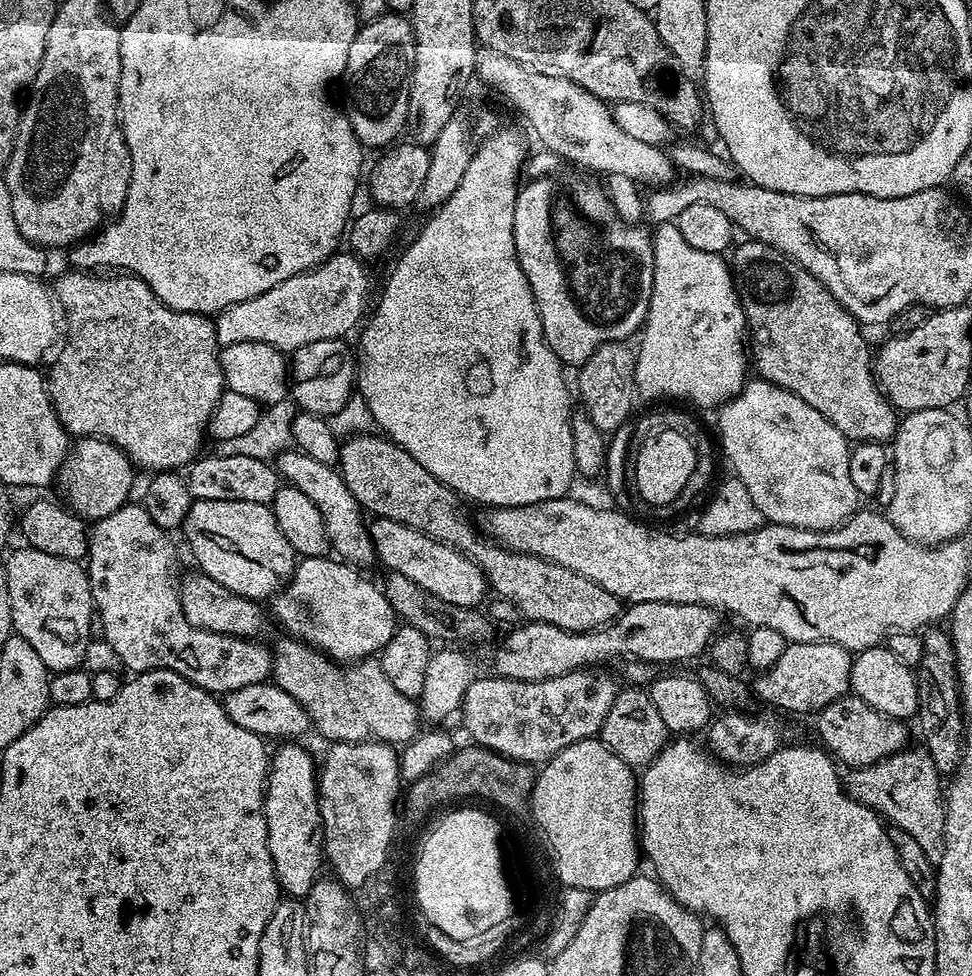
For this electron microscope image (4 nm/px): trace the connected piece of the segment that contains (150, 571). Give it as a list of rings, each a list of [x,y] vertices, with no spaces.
[[[129,502],[122,505],[118,510],[114,510],[114,514],[110,514],[106,518],[95,521],[91,525],[88,533],[88,554],[86,557],[86,571],[88,573],[88,581],[92,587],[92,603],[94,611],[102,616],[103,629],[105,631],[103,640],[110,642],[110,646],[114,646],[114,654],[118,654],[121,665],[125,669],[129,668],[129,673],[139,674],[149,672],[155,668],[165,668],[171,672],[176,672],[182,678],[186,678],[194,686],[205,688],[206,691],[213,694],[227,694],[234,690],[242,690],[242,686],[254,686],[255,684],[265,683],[272,674],[272,654],[271,651],[262,645],[256,644],[255,639],[245,638],[242,636],[227,636],[226,634],[218,634],[211,632],[205,628],[196,628],[185,617],[182,610],[182,602],[180,601],[180,590],[178,587],[178,575],[176,576],[176,548],[172,545],[172,540],[167,531],[158,526],[158,522],[154,522],[154,518],[150,518],[150,514],[145,510],[143,503]]]

